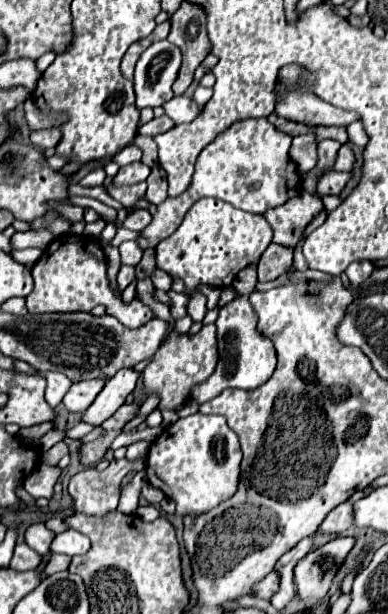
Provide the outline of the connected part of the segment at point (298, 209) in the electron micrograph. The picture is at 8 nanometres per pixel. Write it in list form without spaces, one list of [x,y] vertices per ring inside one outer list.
[[[302,190],[296,198],[280,204],[278,208],[270,208],[264,212],[264,218],[274,230],[274,242],[282,246],[294,248],[302,238],[302,230],[306,224],[322,210],[320,196],[312,196],[310,192]]]

